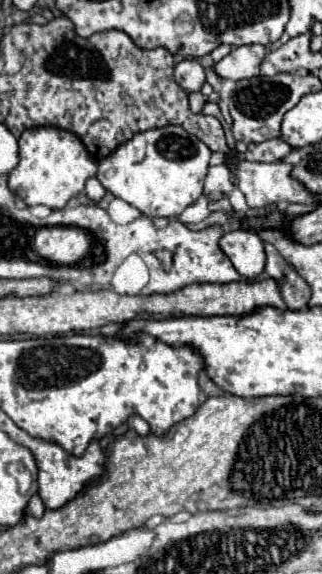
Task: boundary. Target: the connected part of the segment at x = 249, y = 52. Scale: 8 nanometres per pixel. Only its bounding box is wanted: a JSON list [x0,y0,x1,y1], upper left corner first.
[215,45,267,81]

